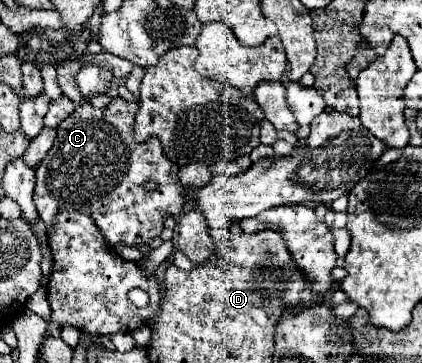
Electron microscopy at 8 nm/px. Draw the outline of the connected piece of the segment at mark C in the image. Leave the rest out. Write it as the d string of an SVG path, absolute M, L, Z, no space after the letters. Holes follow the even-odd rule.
M115 97L113 103L107 109L95 109L91 103L83 103L75 107L75 111L63 119L57 127L57 139L45 159L37 167L37 183L35 183L35 195L33 201L37 205L39 217L45 221L45 225L53 227L53 217L59 211L81 211L89 213L95 221L101 233L105 235L105 241L109 247L117 247L119 243L125 243L129 247L147 245L151 239L159 237L163 231L161 215L177 215L185 203L185 187L177 181L177 165L169 163L165 155L161 153L161 143L153 137L147 143L139 143L133 137L133 121L137 115L137 101L127 103L121 97ZM145 179L155 179L159 183L157 191L147 191L143 187Z

